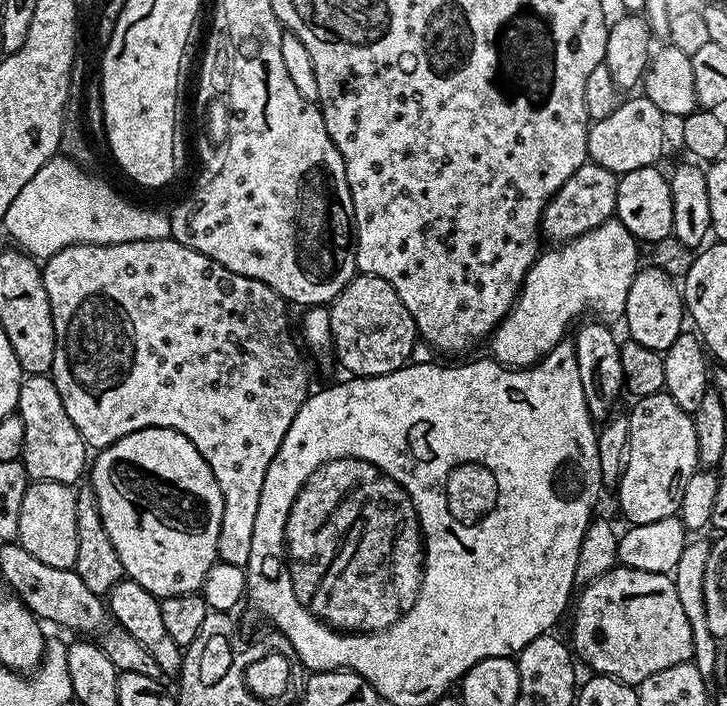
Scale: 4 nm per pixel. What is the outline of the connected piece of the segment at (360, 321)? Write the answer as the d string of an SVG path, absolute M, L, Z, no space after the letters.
M363 274L353 276L352 281L332 299L328 308L328 317L330 318L335 359L340 359L341 366L348 371L345 373L351 374L353 377L381 376L404 367L409 363L411 356L408 355L411 354L416 340L418 344L414 318L410 314L410 310L406 310L402 298L398 298L398 290L394 290L394 286L390 282L386 282L386 278Z

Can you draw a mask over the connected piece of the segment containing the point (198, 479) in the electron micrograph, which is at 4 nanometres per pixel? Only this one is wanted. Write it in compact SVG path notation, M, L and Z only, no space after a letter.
M143 428L134 434L126 434L118 438L108 448L101 448L95 453L94 459L90 464L90 476L92 472L92 492L98 510L102 514L102 522L106 526L106 534L110 534L110 542L114 542L114 550L118 550L118 558L122 558L122 566L127 579L138 582L150 594L158 598L165 596L181 596L187 592L199 593L202 582L206 574L211 570L213 564L217 563L218 557L218 530L222 526L222 510L224 509L224 499L222 490L210 470L210 466L198 454L194 442L187 440L180 432L175 432L169 428Z

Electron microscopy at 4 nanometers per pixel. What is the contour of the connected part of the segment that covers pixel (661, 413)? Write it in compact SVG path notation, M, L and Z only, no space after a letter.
M655 392L641 396L635 401L628 417L628 458L624 461L624 472L620 476L620 512L628 519L629 525L658 522L658 518L675 516L682 502L682 490L686 482L698 471L698 438L694 434L694 422L689 412L682 410L667 392Z

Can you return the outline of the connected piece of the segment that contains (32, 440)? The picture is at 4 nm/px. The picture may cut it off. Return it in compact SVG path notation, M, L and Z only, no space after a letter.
M25 375L21 379L16 412L26 426L22 459L29 477L33 481L45 480L75 485L76 479L83 472L85 475L90 452L82 434L78 434L74 422L70 422L70 417L66 415L66 406L62 406L62 394L58 394L58 386L52 381L51 375Z

